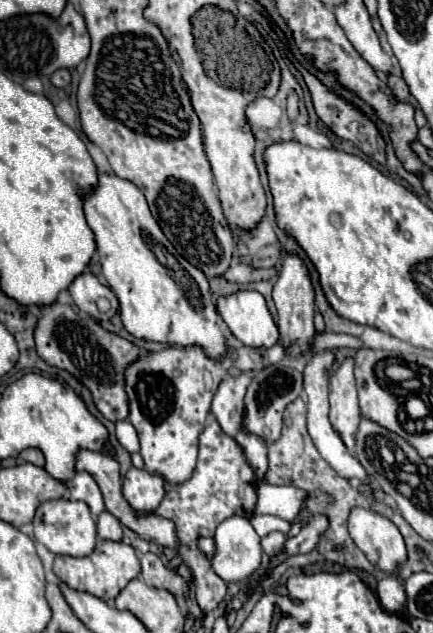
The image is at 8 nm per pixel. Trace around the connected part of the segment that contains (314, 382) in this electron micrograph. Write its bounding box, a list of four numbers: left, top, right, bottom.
[304,351,374,487]

